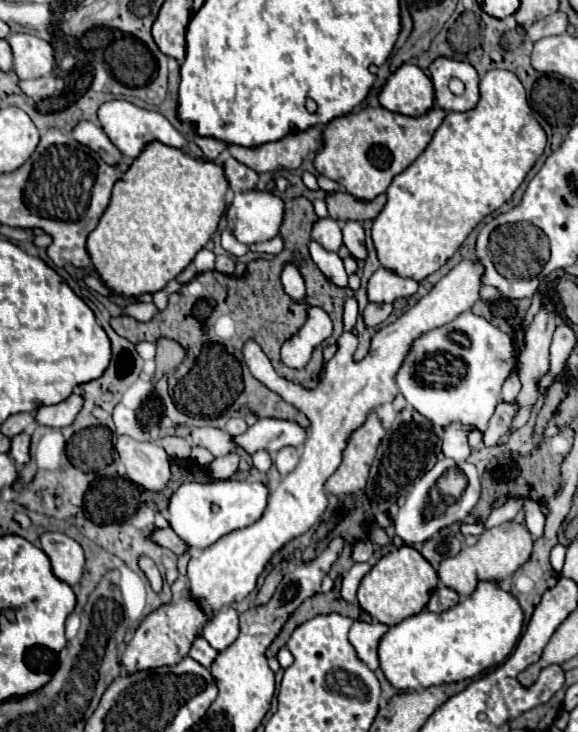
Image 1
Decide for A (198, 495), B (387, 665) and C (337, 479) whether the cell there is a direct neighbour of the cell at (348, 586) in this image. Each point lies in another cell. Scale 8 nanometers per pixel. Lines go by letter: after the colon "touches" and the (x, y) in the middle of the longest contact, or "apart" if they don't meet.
A: apart
B: apart
C: apart

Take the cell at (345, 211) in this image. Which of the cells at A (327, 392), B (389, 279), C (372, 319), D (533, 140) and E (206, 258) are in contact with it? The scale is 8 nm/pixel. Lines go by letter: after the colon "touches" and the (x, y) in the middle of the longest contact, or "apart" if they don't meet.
A: apart
B: apart
C: apart
D: touches (382, 207)
E: apart

